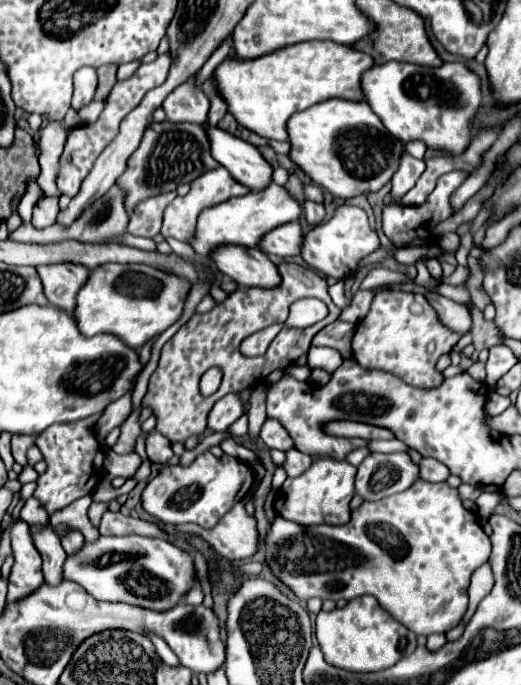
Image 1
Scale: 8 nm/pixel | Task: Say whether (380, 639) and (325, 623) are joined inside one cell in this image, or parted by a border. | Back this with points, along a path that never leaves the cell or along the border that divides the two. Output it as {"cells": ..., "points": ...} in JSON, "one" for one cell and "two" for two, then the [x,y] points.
{"cells":"one","points":[[353,634]]}

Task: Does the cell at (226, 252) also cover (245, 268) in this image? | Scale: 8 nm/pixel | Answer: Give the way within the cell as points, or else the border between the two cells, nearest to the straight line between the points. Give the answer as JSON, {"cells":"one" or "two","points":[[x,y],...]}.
{"cells":"one","points":[[236,262]]}

